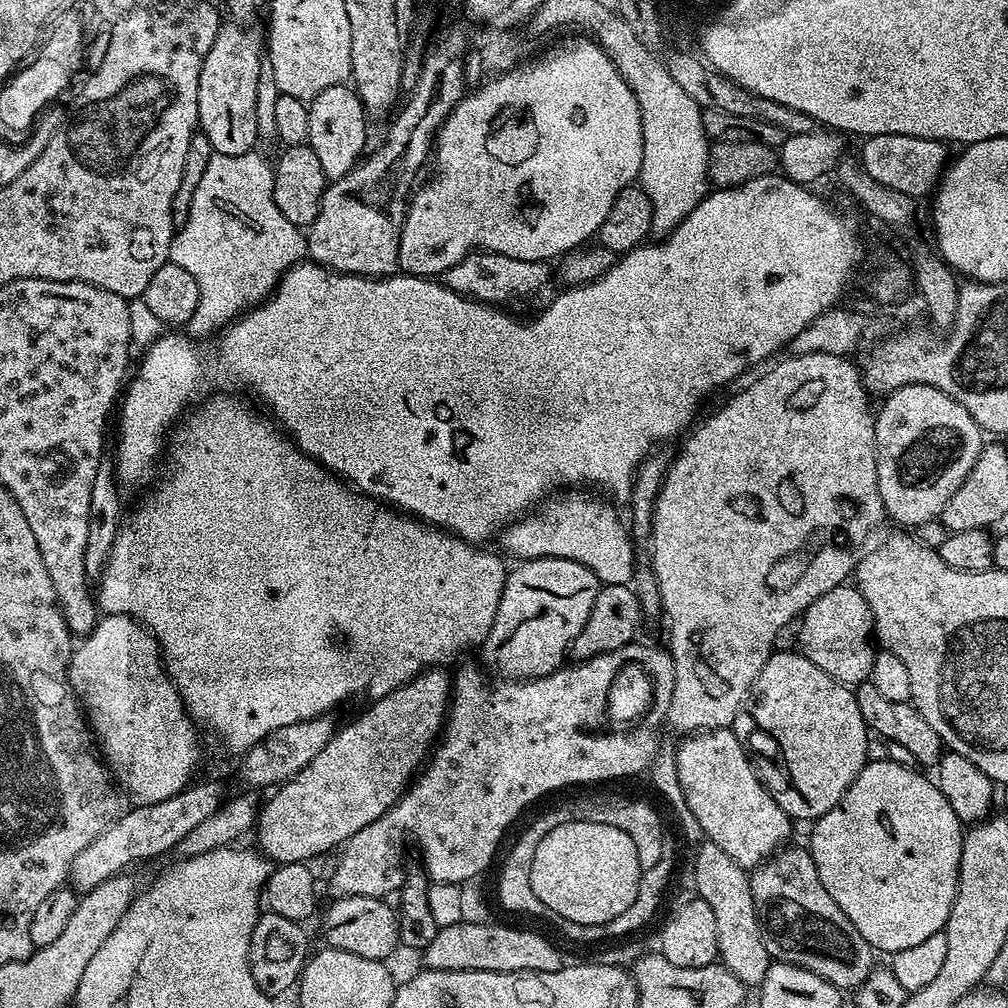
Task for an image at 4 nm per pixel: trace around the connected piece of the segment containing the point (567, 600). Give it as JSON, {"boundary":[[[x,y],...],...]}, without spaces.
{"boundary":[[[534,558],[515,565],[517,568],[504,577],[502,598],[498,602],[498,614],[494,614],[494,626],[484,640],[482,651],[484,660],[504,678],[531,678],[545,676],[556,671],[565,663],[564,655],[569,655],[572,642],[582,634],[582,626],[590,618],[590,610],[598,598],[601,582],[582,562],[566,558]]]}

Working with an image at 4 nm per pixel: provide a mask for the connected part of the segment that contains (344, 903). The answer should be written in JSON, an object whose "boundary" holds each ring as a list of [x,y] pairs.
{"boundary":[[[341,896],[333,899],[333,904],[324,912],[324,941],[330,948],[346,950],[350,954],[358,954],[358,958],[370,958],[371,960],[389,959],[395,948],[400,944],[400,921],[395,907],[388,905],[387,899],[379,896]]]}

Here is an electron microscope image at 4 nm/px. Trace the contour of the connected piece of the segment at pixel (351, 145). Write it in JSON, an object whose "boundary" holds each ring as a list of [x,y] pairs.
{"boundary":[[[343,83],[330,86],[314,97],[308,104],[308,113],[310,134],[307,145],[314,150],[314,154],[318,154],[318,162],[322,162],[325,181],[338,180],[356,167],[365,155],[364,143],[368,140],[370,120],[365,113],[364,103],[356,95],[355,87]]]}

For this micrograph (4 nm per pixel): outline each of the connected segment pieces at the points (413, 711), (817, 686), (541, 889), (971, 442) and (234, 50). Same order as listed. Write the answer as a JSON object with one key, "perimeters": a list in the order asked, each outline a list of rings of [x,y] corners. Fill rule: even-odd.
{"perimeters":[[[[433,666],[425,671],[419,672],[413,680],[406,682],[401,688],[395,688],[390,694],[373,699],[371,701],[372,705],[370,705],[357,720],[350,721],[345,728],[343,725],[343,727],[333,734],[330,738],[330,742],[326,742],[326,746],[322,746],[320,753],[314,758],[310,758],[310,762],[306,766],[302,766],[302,770],[298,770],[296,776],[291,776],[290,779],[284,781],[283,784],[279,785],[279,787],[271,793],[273,796],[270,797],[269,800],[266,800],[263,807],[259,809],[258,823],[254,828],[254,836],[260,839],[260,845],[258,845],[259,851],[263,853],[269,861],[275,862],[277,865],[311,862],[310,860],[314,859],[315,856],[320,856],[323,852],[330,851],[331,848],[333,848],[333,850],[339,849],[351,836],[358,834],[358,830],[362,830],[362,826],[370,826],[370,822],[382,818],[382,814],[386,814],[389,808],[393,808],[396,805],[397,800],[399,800],[406,791],[406,785],[419,773],[422,765],[425,763],[426,753],[437,743],[444,726],[450,703],[450,676],[449,673],[446,674],[440,671],[444,670]]],[[[799,650],[773,651],[752,683],[746,701],[746,716],[747,712],[748,720],[741,719],[734,728],[738,742],[743,744],[762,786],[793,821],[815,822],[819,816],[837,807],[854,778],[869,761],[867,742],[870,733],[862,718],[862,710],[858,710],[855,691],[830,678],[826,670],[818,670],[818,666]]],[[[566,822],[562,826],[554,826],[542,842],[538,842],[538,850],[534,850],[534,858],[530,866],[530,886],[534,894],[538,894],[541,902],[548,907],[549,913],[553,917],[561,916],[575,924],[605,924],[610,922],[610,918],[618,918],[634,902],[634,894],[638,894],[638,882],[641,874],[640,863],[638,862],[638,850],[634,850],[634,842],[623,830],[617,830],[614,826],[602,826],[602,822]]],[[[907,384],[887,393],[883,400],[884,405],[880,412],[878,408],[875,417],[878,490],[882,494],[884,511],[900,524],[919,526],[939,517],[946,502],[950,502],[954,490],[958,490],[958,486],[966,482],[986,440],[974,418],[970,418],[970,410],[966,410],[966,406],[954,402],[950,394],[942,394],[942,390],[934,386]]],[[[235,22],[221,23],[214,38],[214,46],[202,62],[198,86],[199,131],[204,132],[213,153],[246,154],[257,147],[260,136],[258,117],[255,113],[257,81],[262,44],[245,25]]]]}

